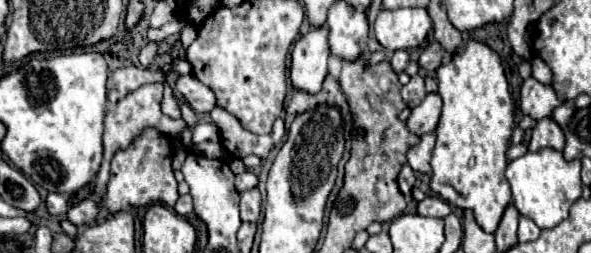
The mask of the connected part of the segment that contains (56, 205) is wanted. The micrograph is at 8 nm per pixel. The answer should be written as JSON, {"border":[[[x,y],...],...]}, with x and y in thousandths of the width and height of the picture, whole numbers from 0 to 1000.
{"border":[[[83,767],[80,791],[76,791],[76,814],[80,814],[83,846],[90,846],[90,854],[110,846],[117,830],[117,806],[113,806],[113,791],[103,767]]]}

